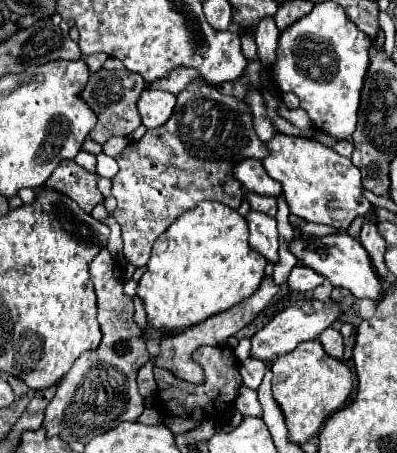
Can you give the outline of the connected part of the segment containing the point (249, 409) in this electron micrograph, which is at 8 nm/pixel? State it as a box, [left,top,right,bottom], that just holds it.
[236,386,262,418]

